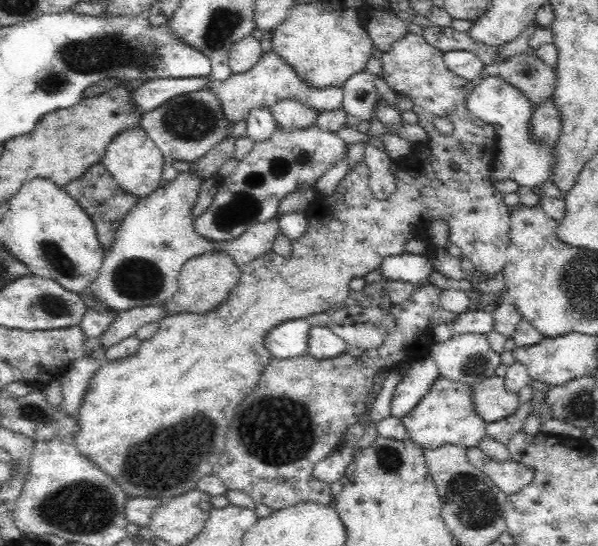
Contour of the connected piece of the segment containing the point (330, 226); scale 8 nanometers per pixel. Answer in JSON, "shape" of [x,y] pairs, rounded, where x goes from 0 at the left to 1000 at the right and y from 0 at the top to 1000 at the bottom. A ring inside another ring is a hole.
{"shape":[[[679,59],[676,66],[667,68],[652,88],[640,95],[634,108],[639,117],[639,137],[645,154],[664,172],[676,172],[686,179],[691,189],[691,203],[697,209],[697,220],[702,231],[716,244],[716,256],[709,267],[702,266],[699,275],[686,275],[682,286],[672,288],[666,293],[666,313],[661,322],[661,339],[664,344],[661,352],[647,366],[630,366],[615,342],[615,313],[610,291],[585,310],[582,321],[569,333],[567,344],[552,359],[532,357],[508,388],[515,399],[515,416],[507,432],[488,445],[490,465],[488,471],[475,474],[458,463],[441,465],[430,476],[405,484],[400,489],[403,495],[401,509],[395,524],[385,533],[381,546],[375,549],[361,566],[341,577],[324,577],[321,573],[303,573],[274,581],[266,592],[264,604],[244,623],[236,625],[227,648],[221,652],[194,658],[189,661],[172,661],[169,672],[156,681],[154,692],[142,711],[142,720],[137,731],[137,740],[129,755],[132,789],[129,797],[122,799],[117,808],[130,822],[137,835],[161,850],[181,872],[192,879],[209,905],[221,912],[264,912],[269,918],[278,918],[288,910],[308,905],[316,897],[328,896],[328,885],[339,872],[353,870],[356,866],[360,850],[366,846],[368,835],[375,830],[376,810],[380,800],[380,788],[383,777],[388,773],[393,753],[398,742],[415,725],[431,703],[435,687],[448,670],[453,648],[441,634],[441,621],[455,601],[462,601],[465,593],[475,592],[478,586],[512,584],[525,575],[533,575],[543,570],[557,568],[560,562],[572,559],[572,553],[584,544],[584,520],[590,509],[602,509],[635,491],[642,473],[649,469],[662,469],[676,465],[676,447],[682,440],[714,440],[719,445],[716,432],[716,416],[719,410],[742,403],[751,416],[751,441],[759,445],[766,454],[773,456],[773,469],[789,478],[791,489],[798,498],[808,498],[816,511],[826,509],[829,502],[841,495],[846,480],[851,476],[849,451],[851,451],[851,412],[853,381],[843,374],[841,357],[834,352],[829,341],[823,339],[819,332],[819,308],[823,304],[823,289],[826,278],[833,278],[833,253],[829,249],[829,236],[806,220],[798,218],[779,196],[779,181],[786,172],[788,163],[796,156],[788,147],[779,147],[771,139],[763,139],[742,114],[742,97],[731,88],[726,88],[706,64],[696,64],[689,59]],[[729,211],[744,211],[753,223],[756,223],[759,236],[753,247],[737,247],[732,236],[722,227],[722,220]],[[753,300],[766,302],[766,311],[753,310]]]}

